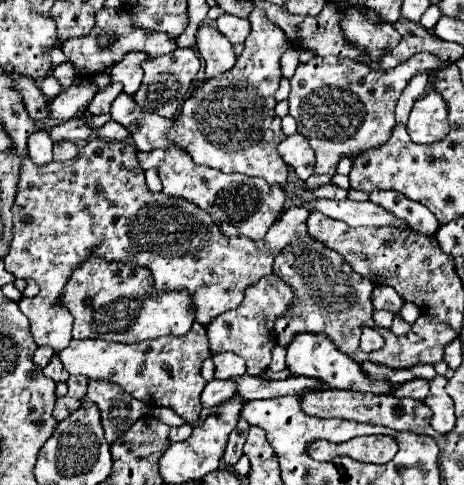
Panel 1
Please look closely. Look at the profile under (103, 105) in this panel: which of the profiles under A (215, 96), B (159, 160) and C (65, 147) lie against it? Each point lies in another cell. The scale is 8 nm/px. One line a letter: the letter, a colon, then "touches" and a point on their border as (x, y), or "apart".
A: apart
B: apart
C: apart

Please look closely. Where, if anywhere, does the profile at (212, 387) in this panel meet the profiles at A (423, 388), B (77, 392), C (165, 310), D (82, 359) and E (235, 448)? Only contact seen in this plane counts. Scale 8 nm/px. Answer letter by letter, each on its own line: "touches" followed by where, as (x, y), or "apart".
A: apart
B: apart
C: apart
D: touches (200, 396)
E: apart

